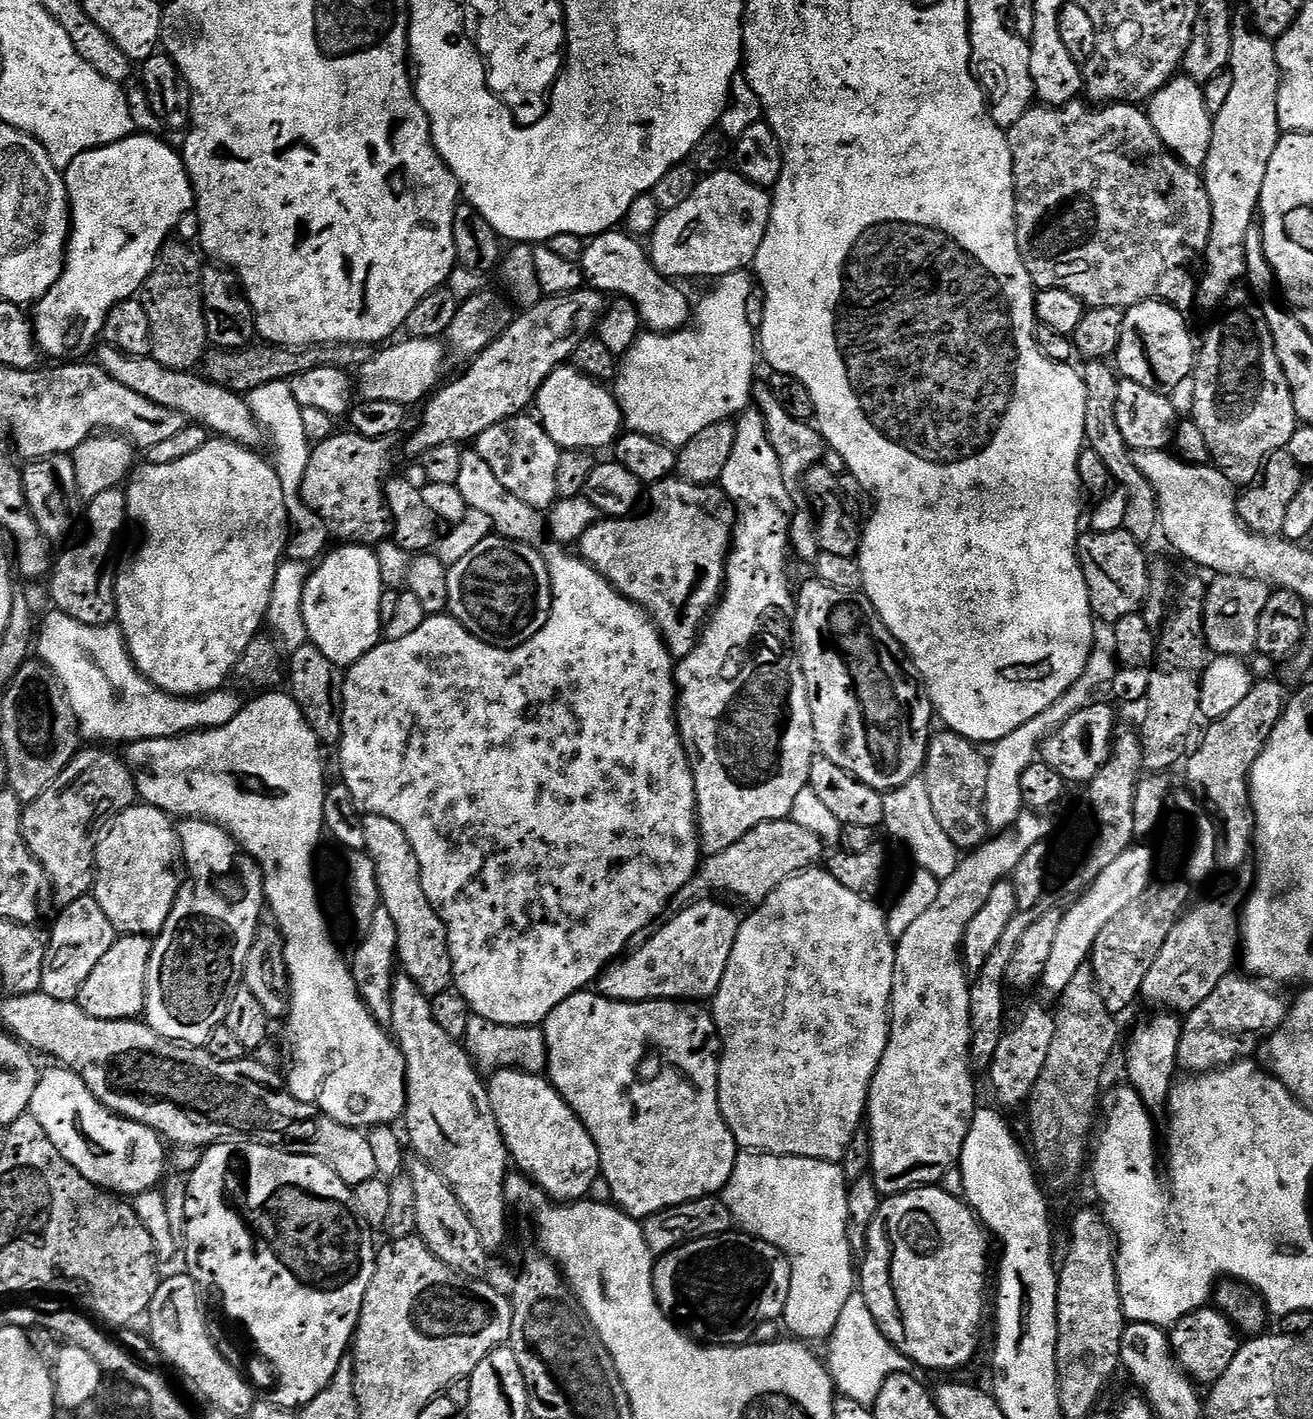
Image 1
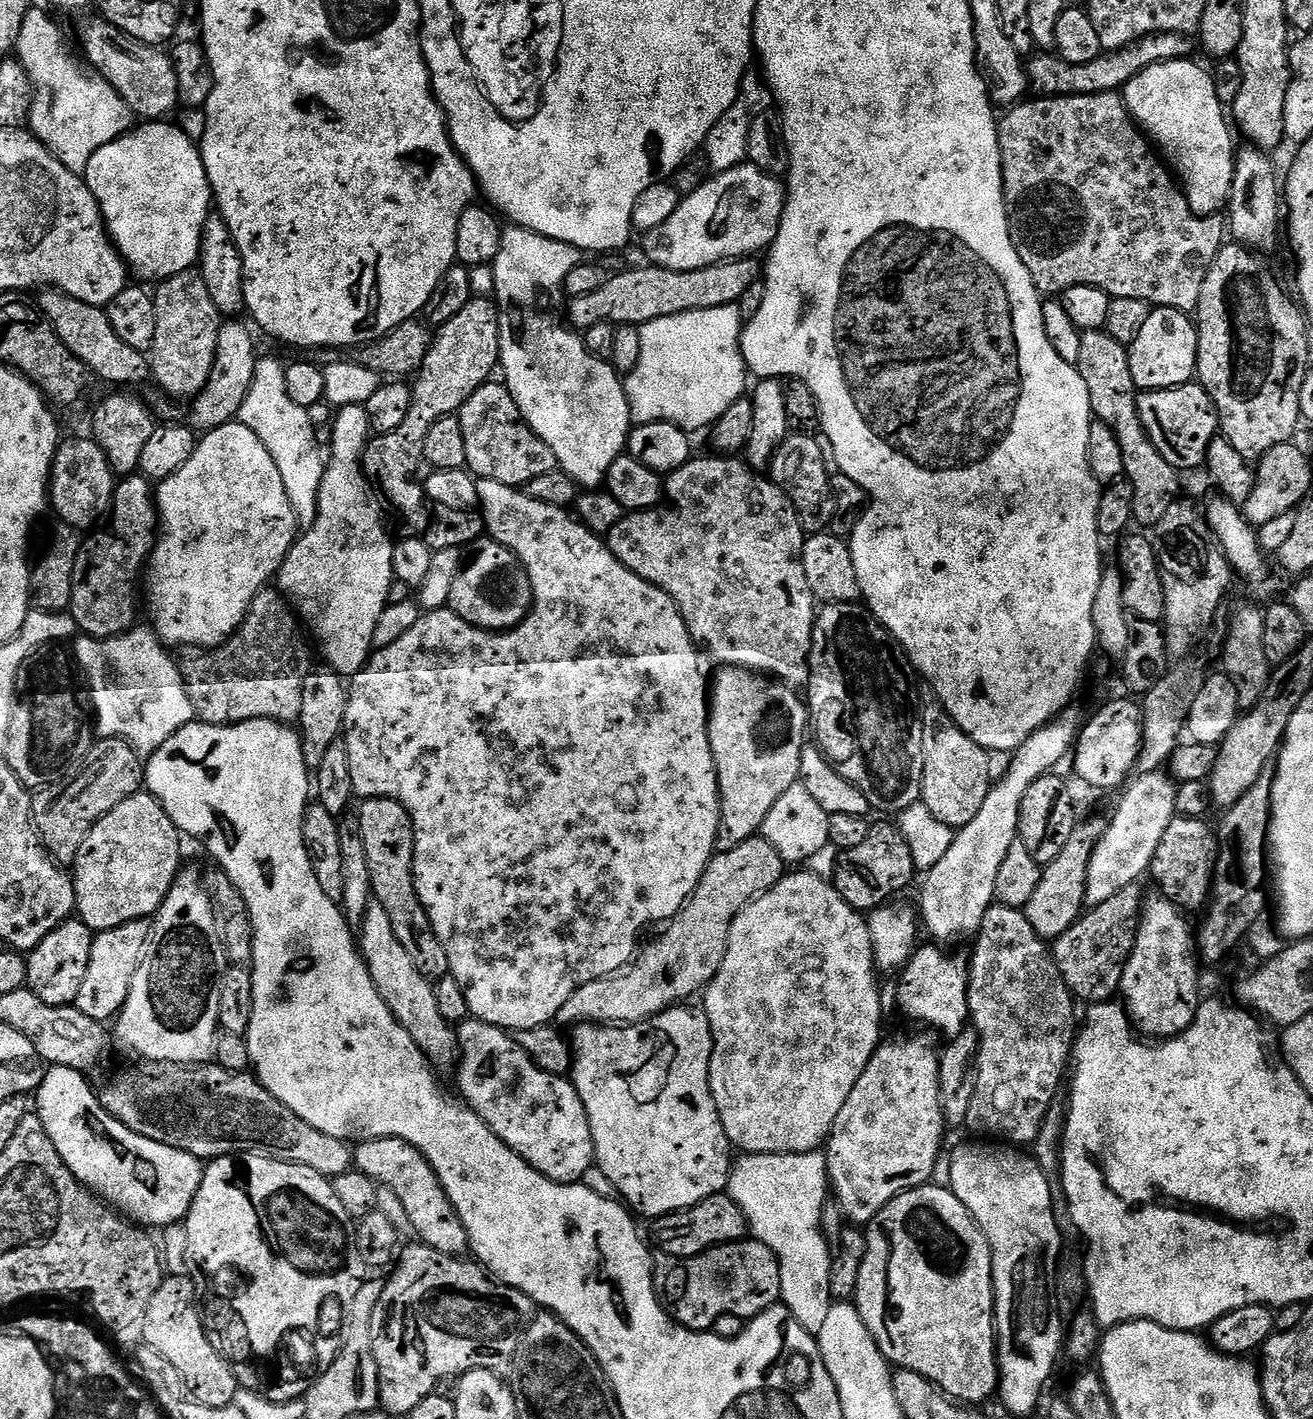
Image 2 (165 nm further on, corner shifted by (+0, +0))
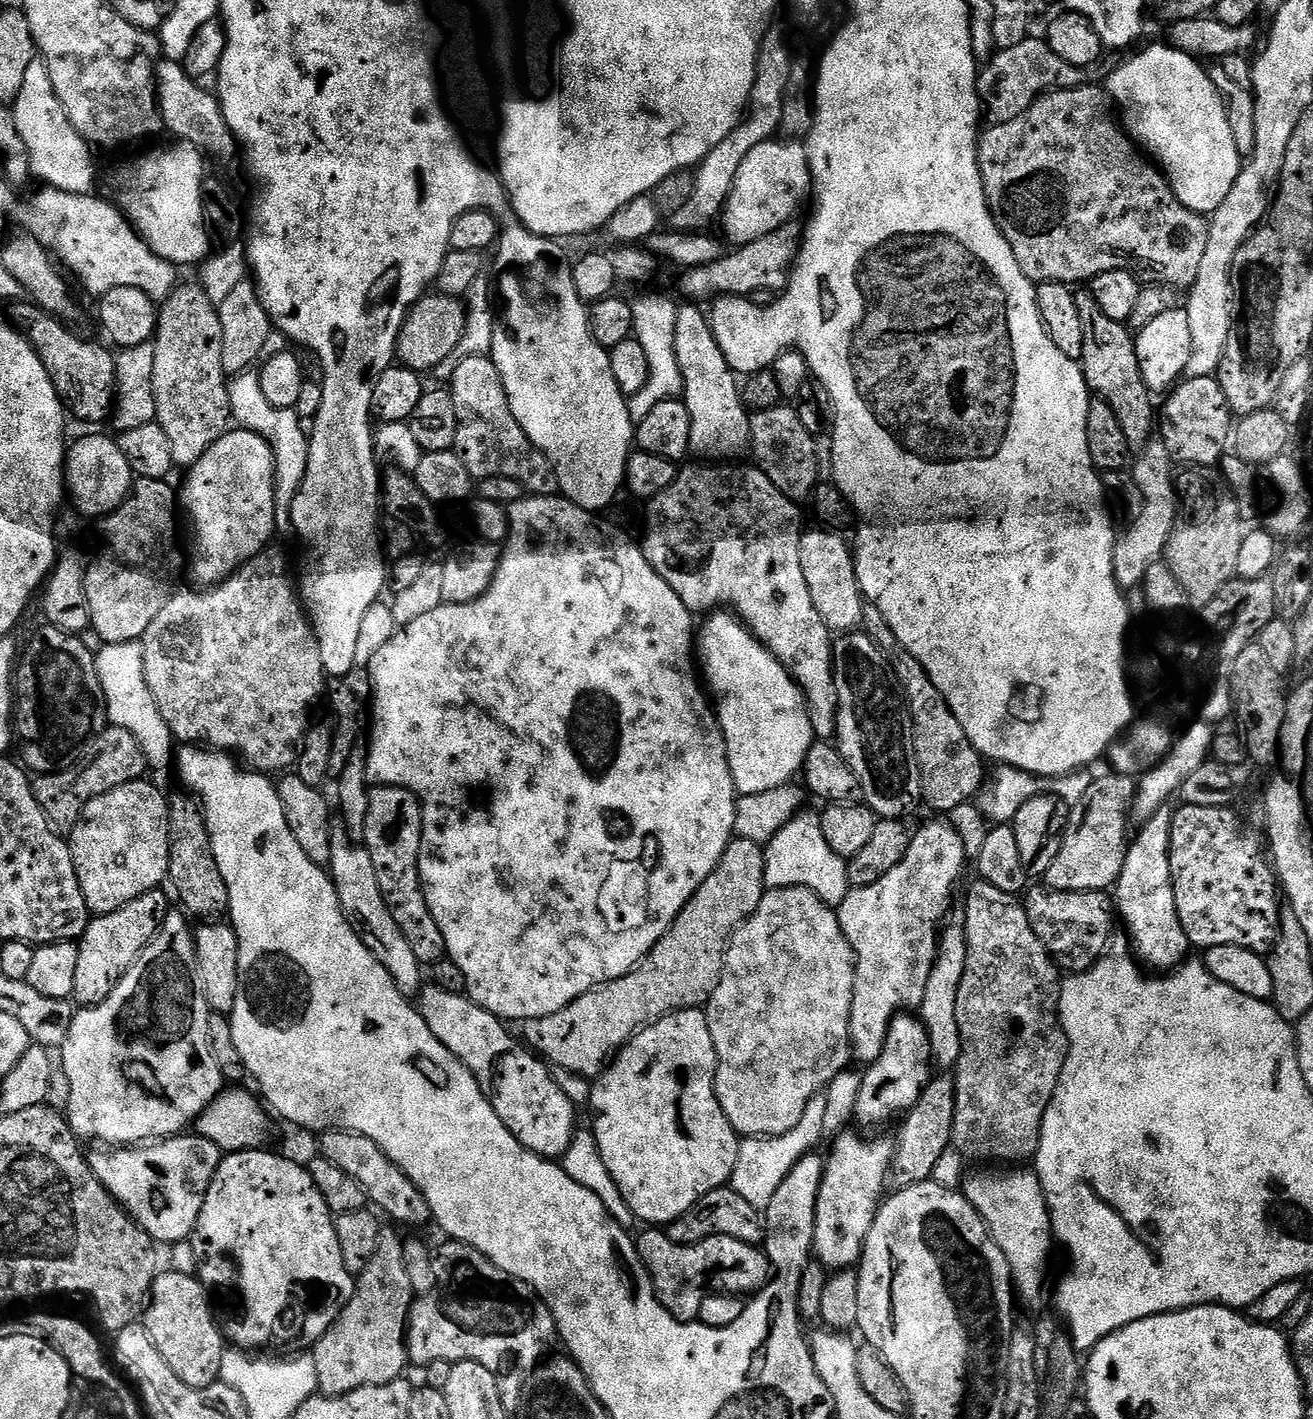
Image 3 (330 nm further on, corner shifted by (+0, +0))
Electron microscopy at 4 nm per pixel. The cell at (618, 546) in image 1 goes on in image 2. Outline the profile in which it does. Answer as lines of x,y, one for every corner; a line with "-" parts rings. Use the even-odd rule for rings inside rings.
711,454
712,456
704,456
699,458
693,458
684,463
684,465
678,470
667,473
664,480
664,494
659,504
655,508
647,508
644,512
628,512
621,518
613,529
610,529
606,535
606,543
608,549
614,554
614,558
618,558
618,562
622,562
622,566
626,566
630,570
634,570
634,574
638,574
638,578
642,578
648,584
653,584
662,589
666,594
670,594
670,598
678,606
678,610
682,614
682,618
686,622
686,630
690,630
690,638
696,643
697,648
708,652
717,660
717,665
731,666
733,668
747,668
749,672
759,672
761,674
767,674
769,677
775,678
789,686
804,686
808,683
808,659
810,658
810,646
812,645
812,627
816,621
816,614
818,611
818,601
813,596
810,590
810,582
806,582
806,570
802,566
800,559
802,558
802,550
804,549
804,541
806,539
806,533
803,524
800,522
800,513
796,511
796,508
790,502
790,498
784,495
784,492
780,488
779,484
772,483
771,479
767,475
757,474
747,462
740,458
729,458
723,454

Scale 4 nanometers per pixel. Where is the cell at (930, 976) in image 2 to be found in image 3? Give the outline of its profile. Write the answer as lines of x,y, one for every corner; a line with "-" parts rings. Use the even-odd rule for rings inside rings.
912,1014
895,1016
886,1034
882,1054
878,1054
876,1061
863,1069
864,1077
856,1092
856,1120
861,1124
859,1127
880,1128
890,1123
895,1116
900,1118
911,1111
929,1084
928,1066
930,1048
923,1021

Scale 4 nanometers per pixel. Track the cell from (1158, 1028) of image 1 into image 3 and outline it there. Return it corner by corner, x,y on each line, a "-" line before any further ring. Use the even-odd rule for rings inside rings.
1162,807
1152,818
1141,825
1137,836
1129,845
1122,874
1114,889
1114,906
1125,924
1131,951
1145,968
1158,974
1175,971
1187,959
1190,945
1178,918
1174,899
1172,875
1170,874
1169,844
1172,829
1171,807

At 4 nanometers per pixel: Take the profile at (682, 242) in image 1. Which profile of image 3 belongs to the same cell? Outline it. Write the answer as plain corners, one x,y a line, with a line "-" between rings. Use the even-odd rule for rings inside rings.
773,138
762,142
758,146
754,146
754,150
750,150
750,154
746,154
746,159
742,162
742,166
738,166
738,174
734,178
734,186
728,195
728,201
724,203
723,213
718,221
719,227
724,227
724,236
732,243
732,246
743,246
750,242
758,242
758,238
766,238
766,234
774,234
774,230
778,230
788,220
793,219
797,215
796,211
800,208
800,199
807,197
812,190
812,175
810,174
810,166
808,165
808,149
800,142
781,142
779,139

